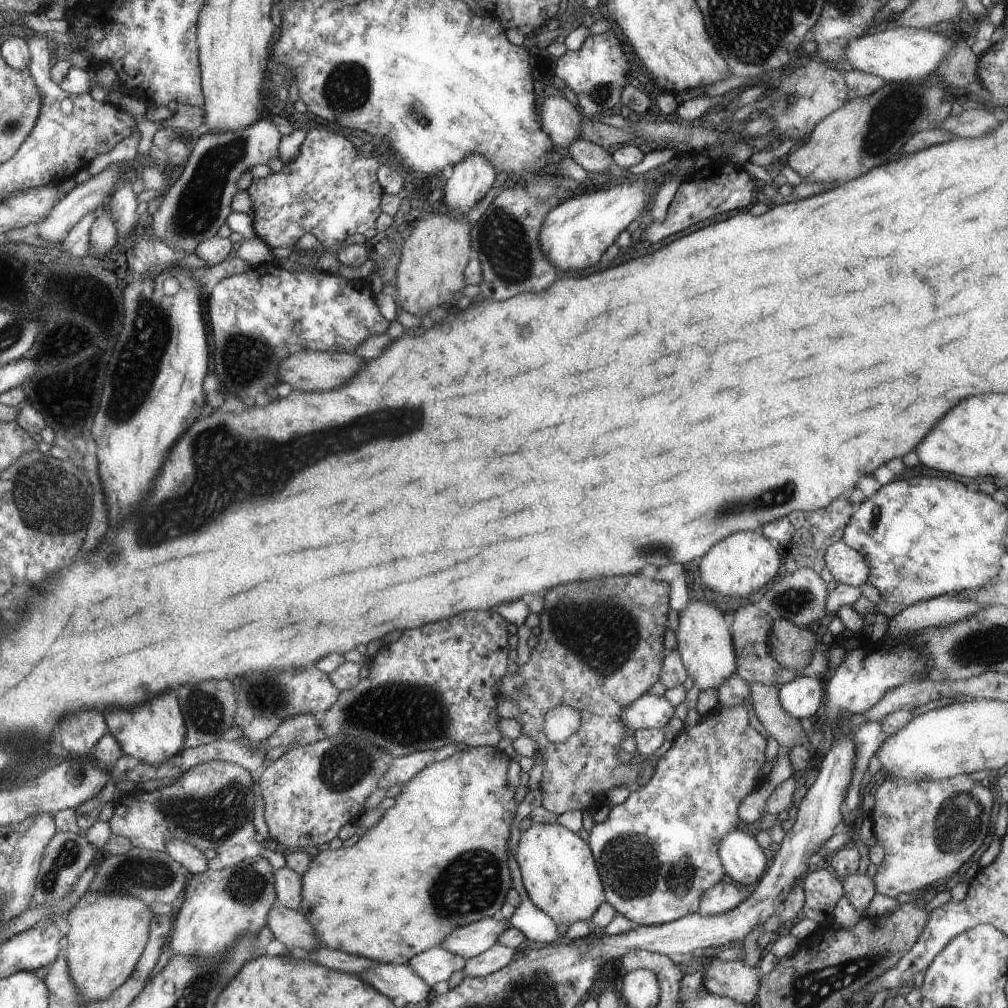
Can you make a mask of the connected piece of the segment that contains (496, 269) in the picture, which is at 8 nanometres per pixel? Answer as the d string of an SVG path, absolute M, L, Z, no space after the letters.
M506 184L503 186L502 194L497 196L482 214L473 228L473 247L483 268L483 281L479 284L482 298L508 300L522 292L542 292L558 280L556 274L560 272L545 256L539 242L541 228L546 220L546 206L548 202L538 202L530 198L524 188L518 188L518 186L510 188Z

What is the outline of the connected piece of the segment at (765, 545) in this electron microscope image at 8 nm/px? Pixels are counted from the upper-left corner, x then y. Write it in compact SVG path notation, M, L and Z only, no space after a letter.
M738 531L716 543L700 560L702 584L724 596L748 597L772 582L780 570L780 556L768 537L756 531Z

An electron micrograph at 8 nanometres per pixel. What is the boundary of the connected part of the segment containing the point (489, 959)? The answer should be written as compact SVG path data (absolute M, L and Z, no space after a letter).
M496 943L478 956L467 959L463 968L464 976L472 978L490 976L508 966L515 954L515 949Z

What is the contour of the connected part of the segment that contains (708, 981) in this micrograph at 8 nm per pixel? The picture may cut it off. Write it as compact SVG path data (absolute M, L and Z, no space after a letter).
M711 960L703 973L702 990L721 997L730 997L739 1003L749 1005L756 1000L758 974L742 961Z

